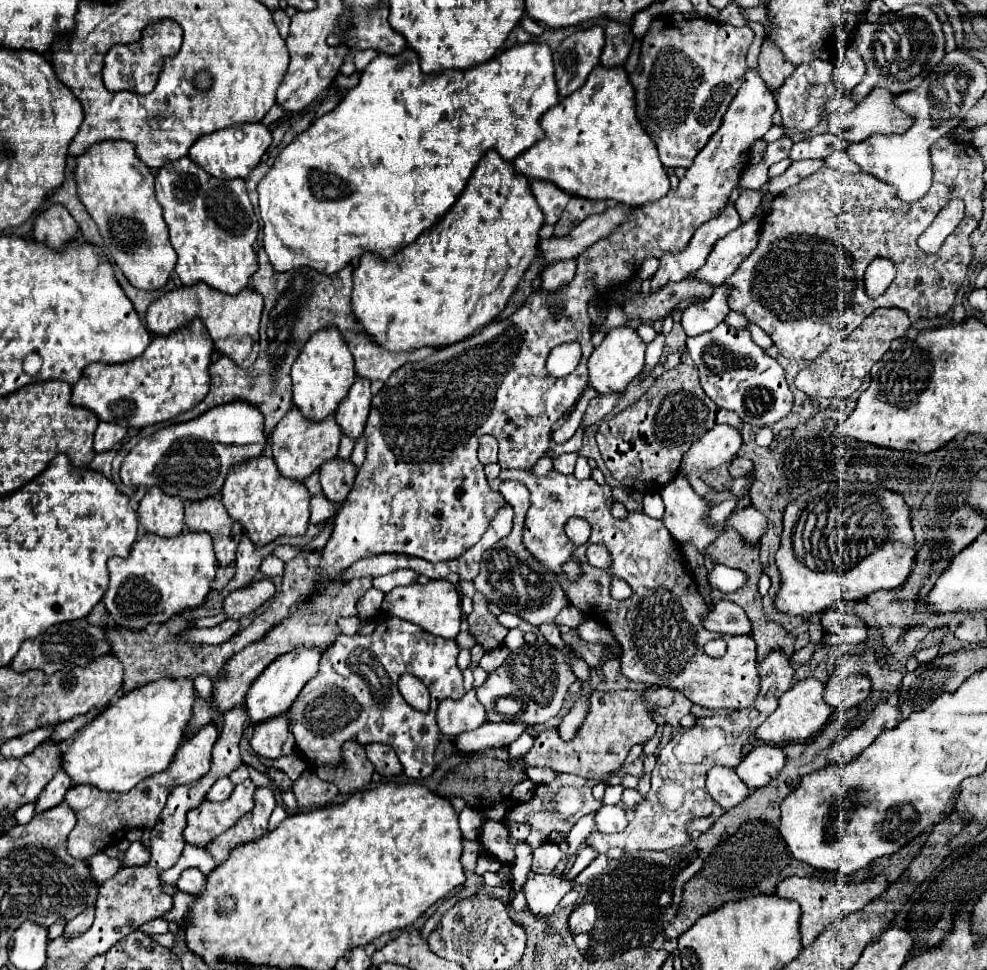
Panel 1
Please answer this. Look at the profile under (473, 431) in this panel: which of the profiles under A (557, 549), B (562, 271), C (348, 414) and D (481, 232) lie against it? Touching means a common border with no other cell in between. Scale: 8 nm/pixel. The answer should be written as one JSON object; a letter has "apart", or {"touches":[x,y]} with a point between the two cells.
{"A":{"touches":[515,468]},"B":{"touches":[567,284]},"C":{"touches":[368,414]},"D":{"touches":[469,335]}}

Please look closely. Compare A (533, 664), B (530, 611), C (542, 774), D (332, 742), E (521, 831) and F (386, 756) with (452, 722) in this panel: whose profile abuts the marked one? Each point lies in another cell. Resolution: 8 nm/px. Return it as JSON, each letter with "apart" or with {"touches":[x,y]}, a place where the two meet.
{"A":{"touches":[479,700]},"B":"apart","C":"apart","D":{"touches":[437,706]},"E":"apart","F":"apart"}

